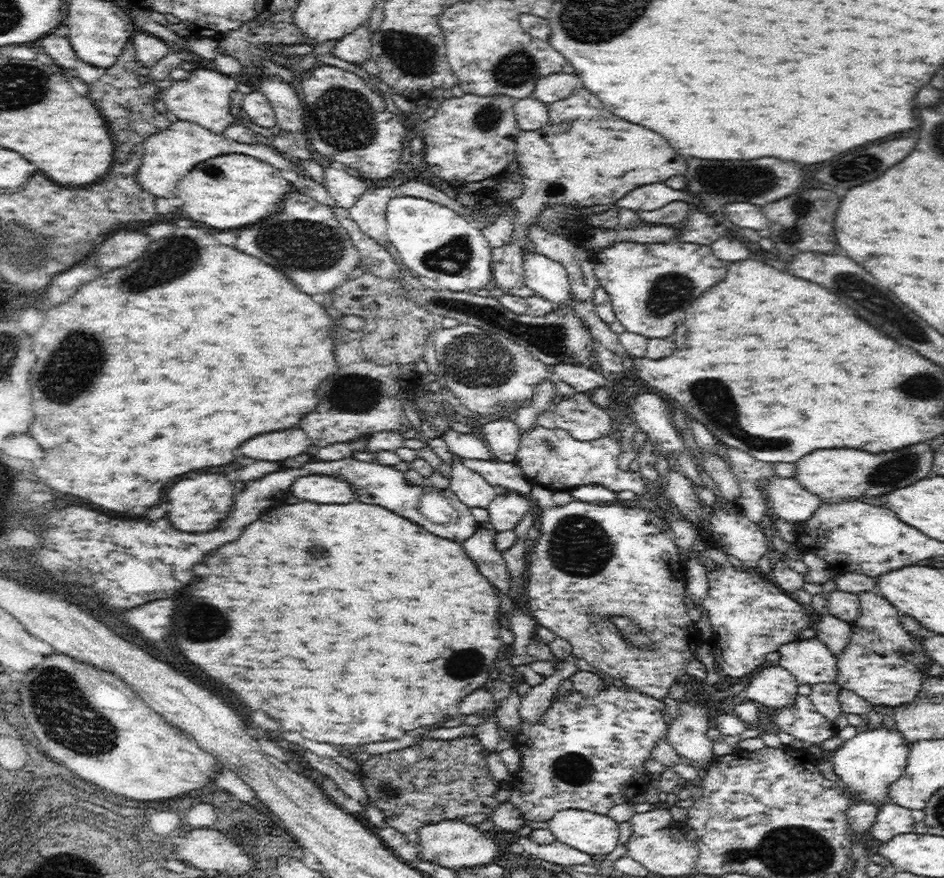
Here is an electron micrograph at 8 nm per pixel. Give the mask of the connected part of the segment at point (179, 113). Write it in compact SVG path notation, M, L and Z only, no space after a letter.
M195 68L188 78L176 80L162 92L162 99L166 107L180 120L194 121L194 123L215 133L223 133L228 126L235 123L230 111L230 92L237 90L239 82L228 75L205 68Z

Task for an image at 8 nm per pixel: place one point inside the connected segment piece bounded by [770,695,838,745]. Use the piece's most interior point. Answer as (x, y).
(802, 720)

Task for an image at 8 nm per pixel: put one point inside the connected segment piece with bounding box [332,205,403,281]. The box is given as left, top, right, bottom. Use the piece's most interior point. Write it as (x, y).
(377, 260)

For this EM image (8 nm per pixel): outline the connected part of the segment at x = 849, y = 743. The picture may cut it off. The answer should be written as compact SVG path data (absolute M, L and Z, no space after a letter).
M882 724L873 729L844 740L842 746L832 754L834 772L842 781L848 800L863 800L866 804L882 806L890 801L889 790L892 782L900 778L905 771L909 746L904 737L895 729L895 725L887 729Z

